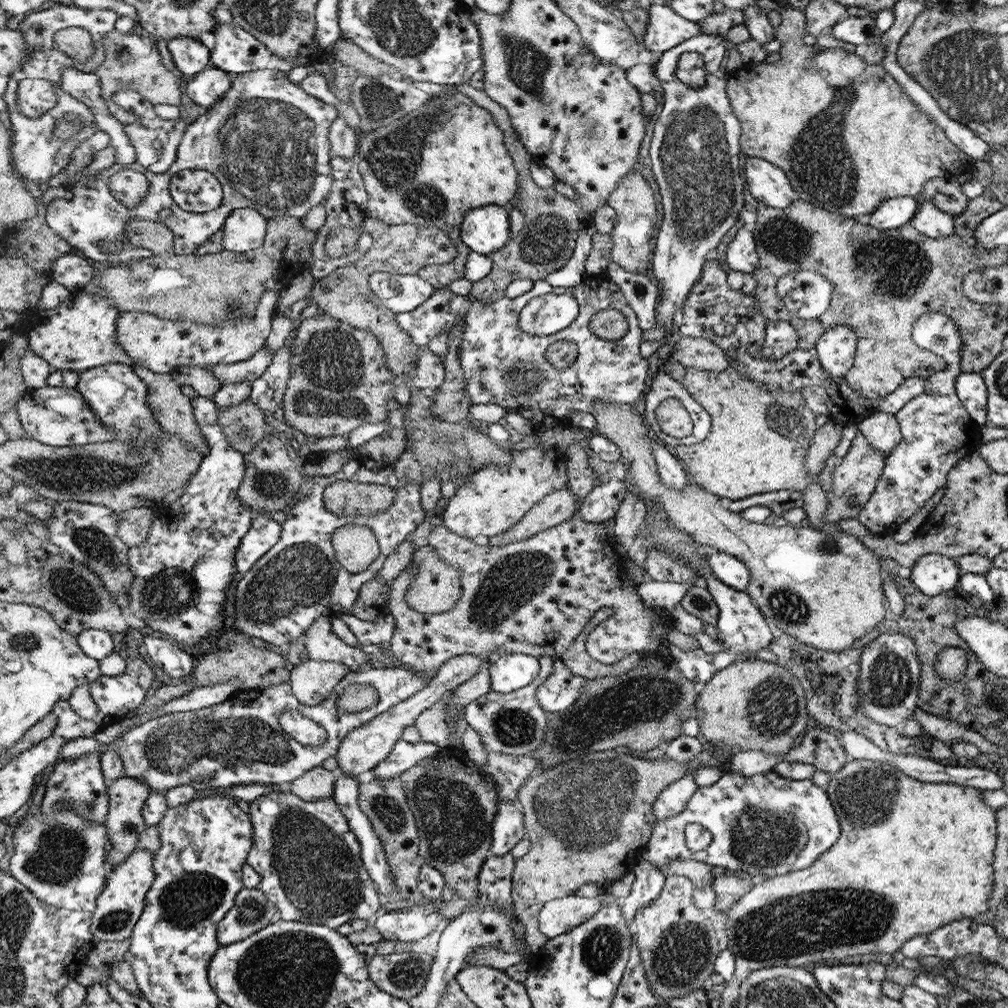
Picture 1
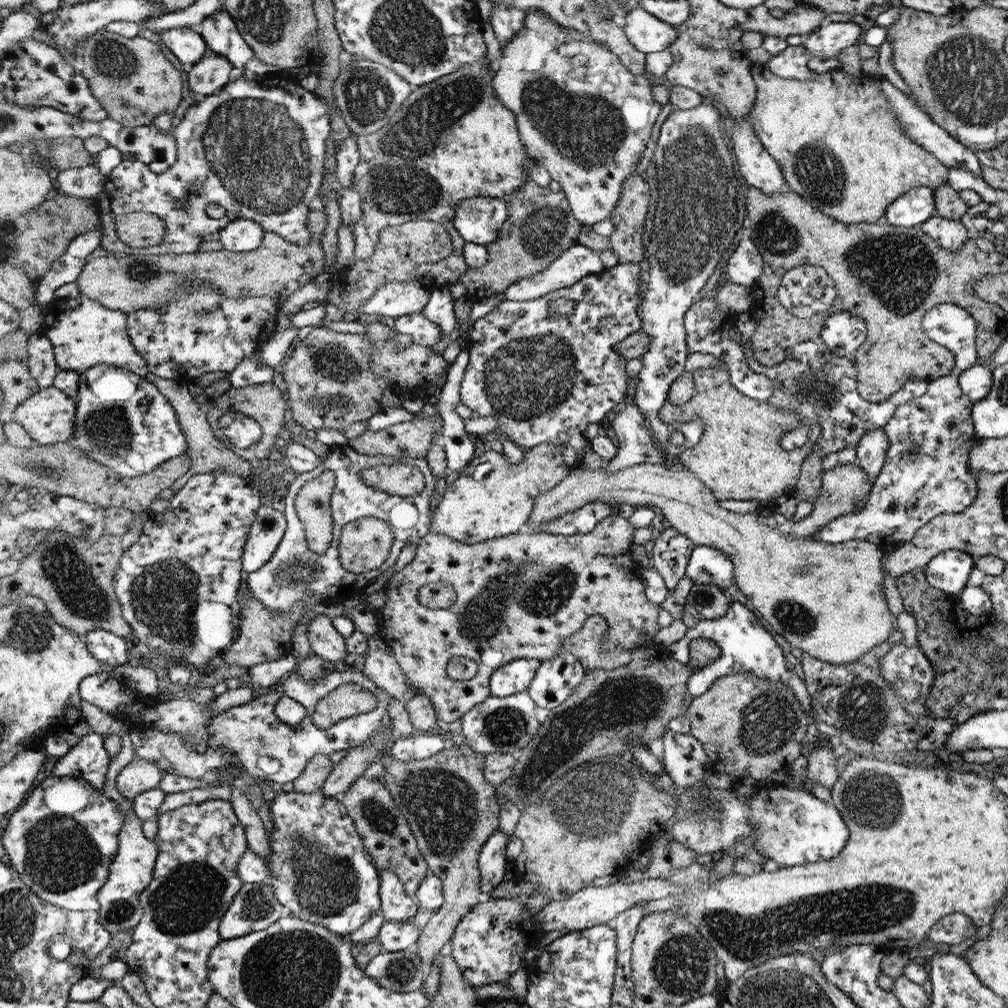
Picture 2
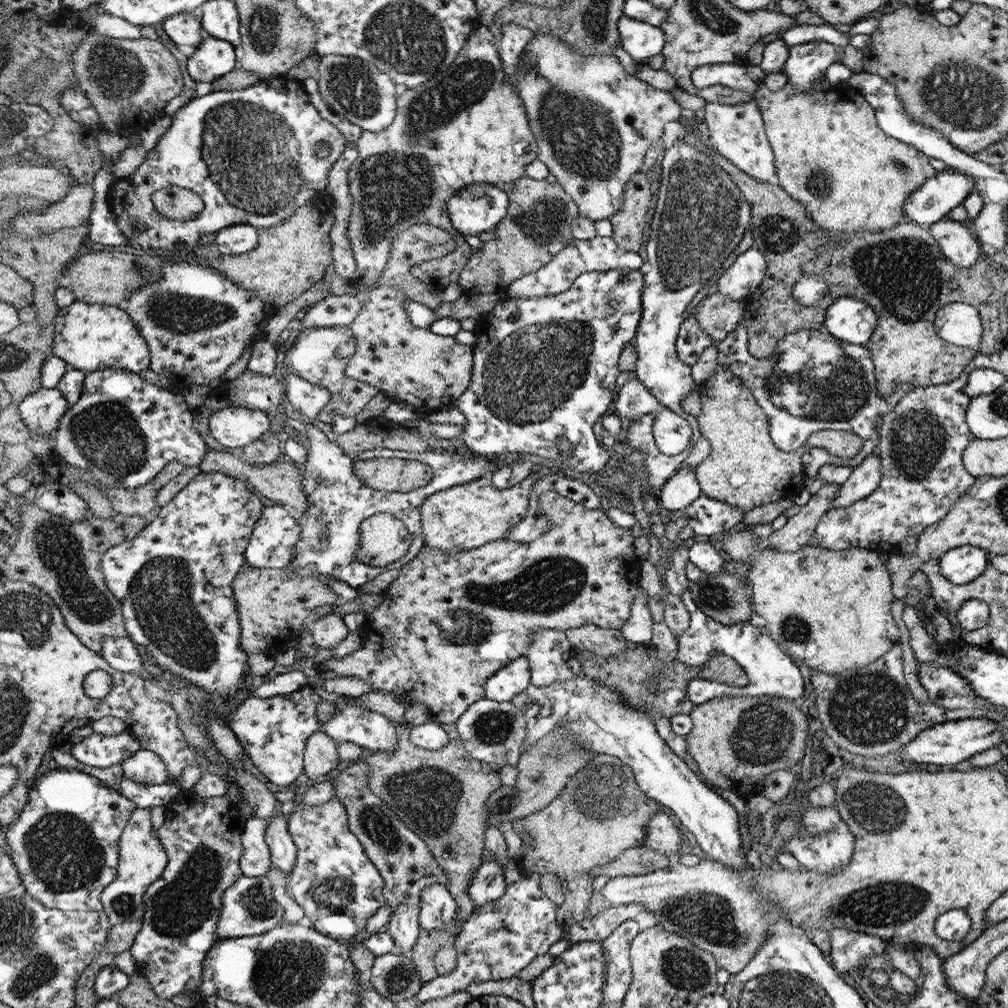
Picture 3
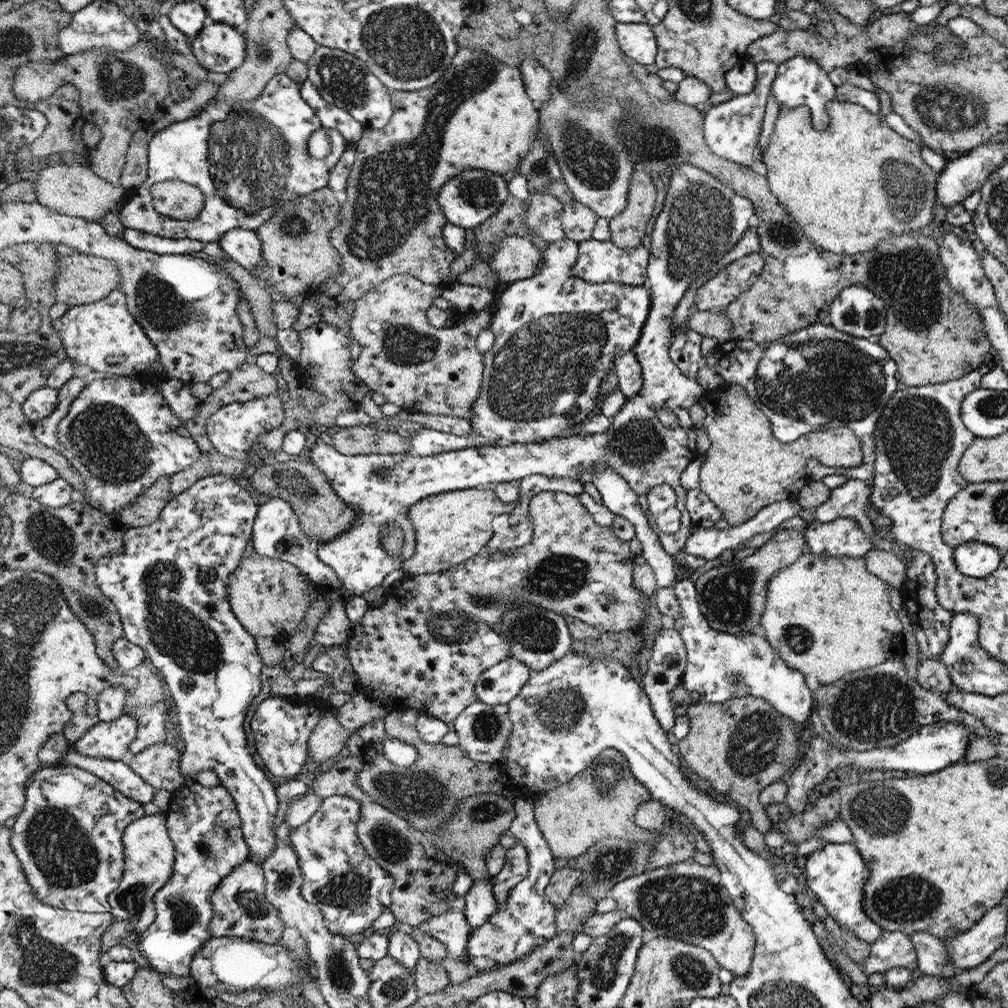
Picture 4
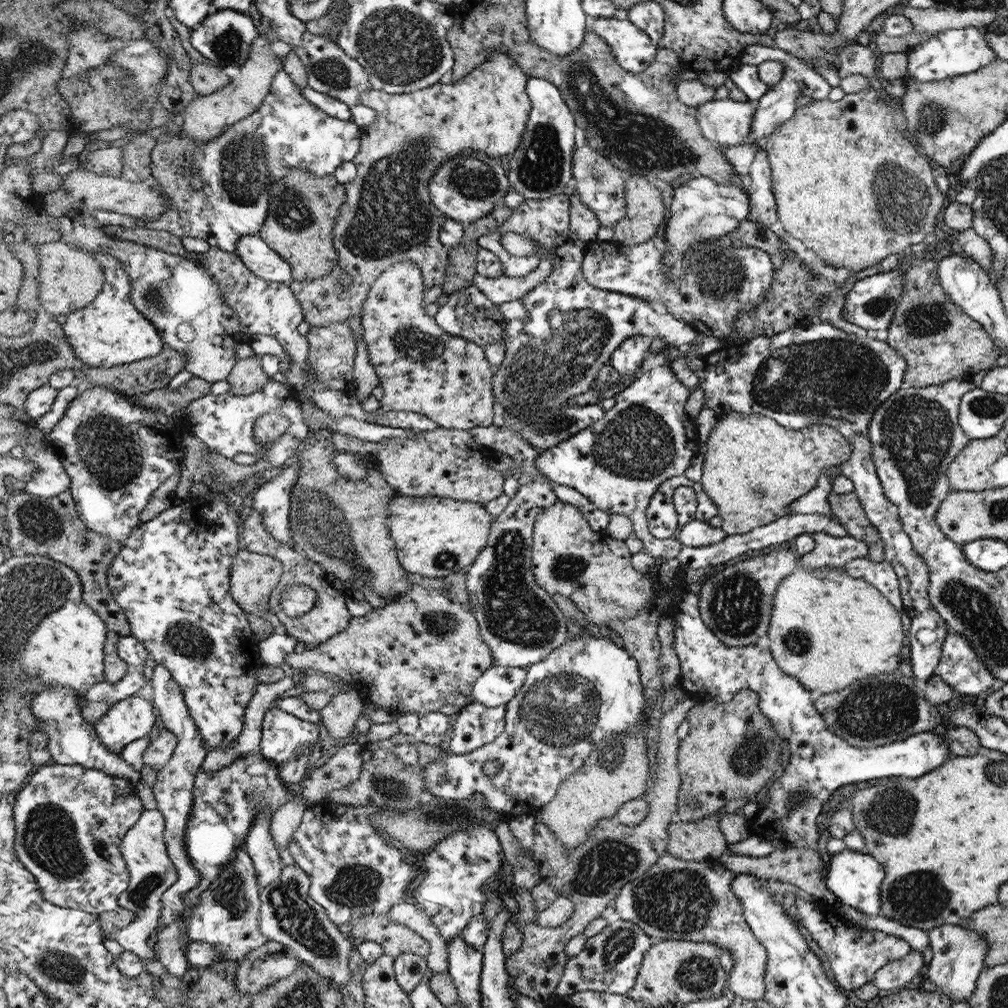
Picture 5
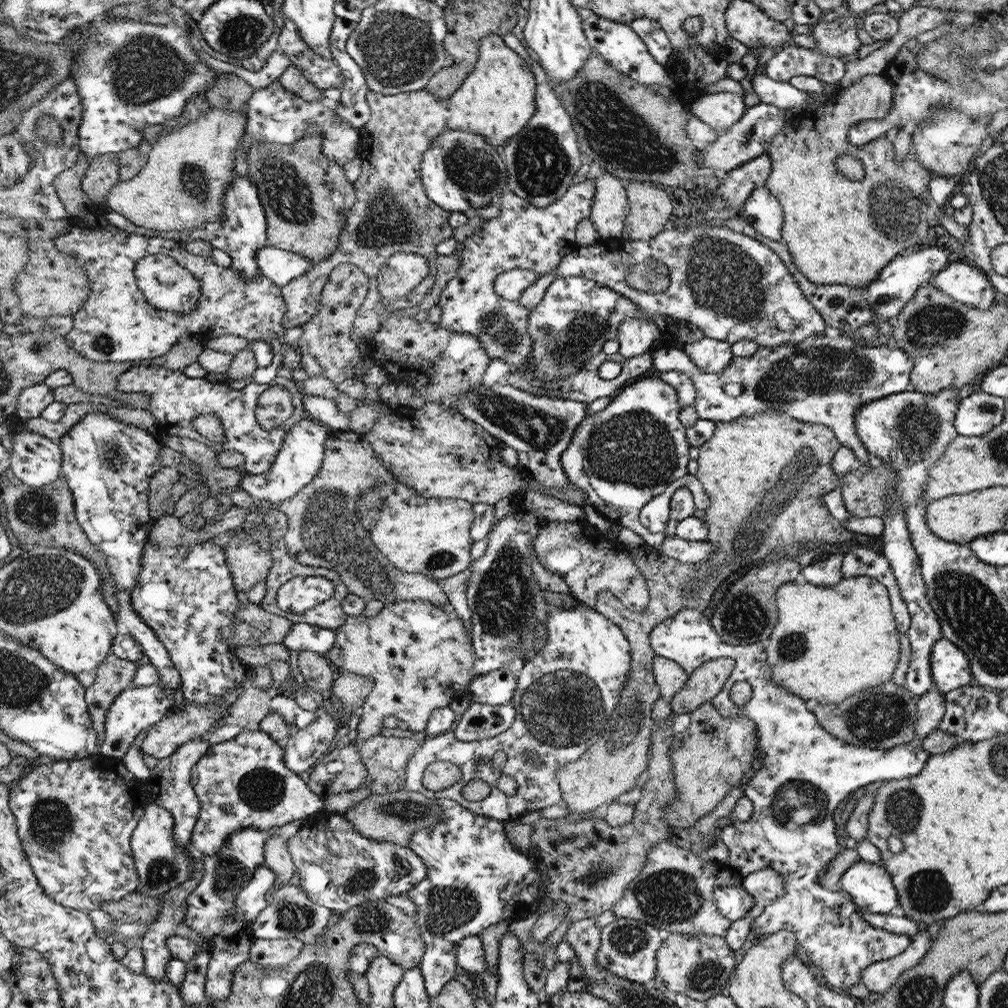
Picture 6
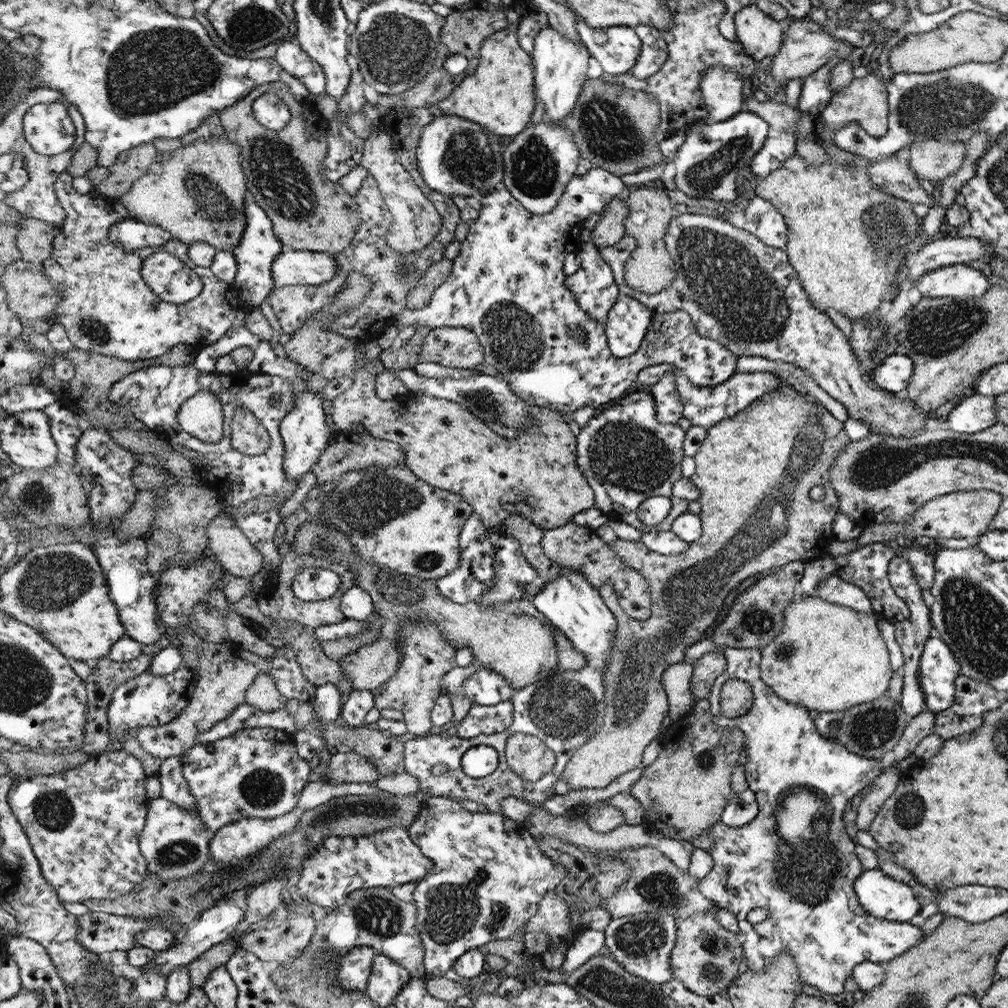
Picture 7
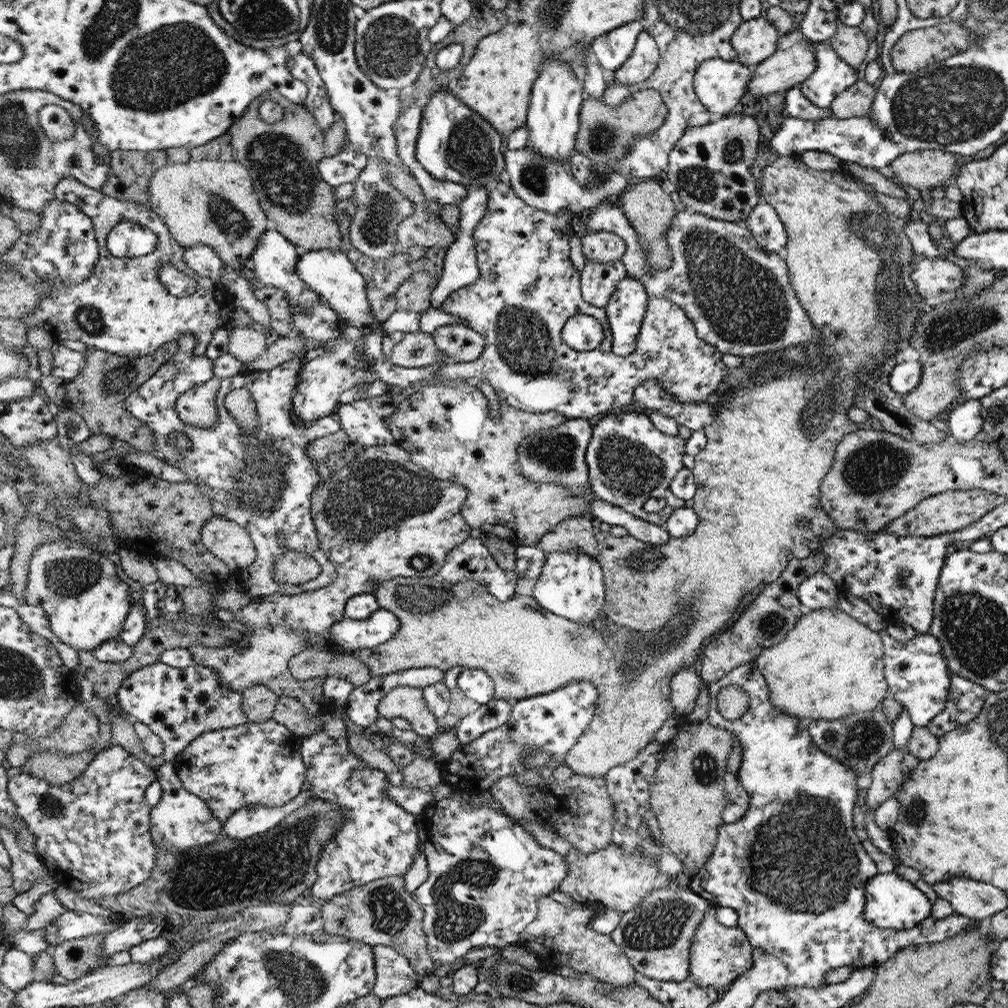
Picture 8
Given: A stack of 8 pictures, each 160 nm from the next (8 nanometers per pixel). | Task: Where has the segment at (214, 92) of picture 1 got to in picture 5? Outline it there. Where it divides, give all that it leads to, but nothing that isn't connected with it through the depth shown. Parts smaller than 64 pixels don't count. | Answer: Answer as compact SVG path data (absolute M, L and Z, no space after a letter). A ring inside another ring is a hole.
M214 10L214 12L204 19L199 26L191 30L190 42L192 46L208 58L216 63L218 67L224 68L229 65L240 67L247 63L250 44L254 42L254 38L258 38L258 30L252 22L249 12L238 12L237 10Z

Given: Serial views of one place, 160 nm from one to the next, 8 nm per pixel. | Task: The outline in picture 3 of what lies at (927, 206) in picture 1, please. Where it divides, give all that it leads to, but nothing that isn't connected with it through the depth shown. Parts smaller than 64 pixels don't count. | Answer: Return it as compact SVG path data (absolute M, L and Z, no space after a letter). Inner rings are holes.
M945 218L928 227L936 242L942 246L943 252L960 268L972 266L983 254L973 231L960 221Z

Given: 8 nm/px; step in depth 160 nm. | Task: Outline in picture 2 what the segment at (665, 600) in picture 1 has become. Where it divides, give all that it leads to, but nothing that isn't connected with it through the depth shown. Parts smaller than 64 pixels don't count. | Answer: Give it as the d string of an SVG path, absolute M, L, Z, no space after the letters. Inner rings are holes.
M697 546L688 562L685 577L696 584L712 584L722 590L736 585L735 568L722 552L711 547Z

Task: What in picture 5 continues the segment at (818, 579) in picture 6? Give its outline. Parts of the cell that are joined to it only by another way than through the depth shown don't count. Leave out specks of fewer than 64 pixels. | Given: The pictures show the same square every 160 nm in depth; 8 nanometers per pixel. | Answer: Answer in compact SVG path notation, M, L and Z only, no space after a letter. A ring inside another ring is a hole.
M813 533L812 536L816 546L798 562L798 566L808 570L844 567L850 561L869 554L868 545L854 537L837 537L828 533Z

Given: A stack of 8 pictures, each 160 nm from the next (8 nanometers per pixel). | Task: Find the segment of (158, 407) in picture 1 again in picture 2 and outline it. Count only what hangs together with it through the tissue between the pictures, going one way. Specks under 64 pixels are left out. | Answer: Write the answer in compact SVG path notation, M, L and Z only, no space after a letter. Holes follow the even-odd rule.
M152 372L147 374L146 377L156 384L156 386L159 386L159 389L167 396L167 399L173 402L179 416L180 424L182 425L184 436L187 437L187 453L191 456L192 468L174 482L174 486L171 488L174 492L178 493L191 476L215 471L216 469L238 473L240 476L251 476L252 469L250 461L248 462L236 455L214 434L214 428L209 425L209 420L202 408L201 400L190 395L186 384L158 376Z

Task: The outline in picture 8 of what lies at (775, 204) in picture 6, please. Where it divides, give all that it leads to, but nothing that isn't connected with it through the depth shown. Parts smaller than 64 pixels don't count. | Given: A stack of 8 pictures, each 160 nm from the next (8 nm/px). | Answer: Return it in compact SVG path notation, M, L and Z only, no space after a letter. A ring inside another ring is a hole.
M760 204L747 218L748 228L765 251L778 253L787 245L784 223L770 204Z

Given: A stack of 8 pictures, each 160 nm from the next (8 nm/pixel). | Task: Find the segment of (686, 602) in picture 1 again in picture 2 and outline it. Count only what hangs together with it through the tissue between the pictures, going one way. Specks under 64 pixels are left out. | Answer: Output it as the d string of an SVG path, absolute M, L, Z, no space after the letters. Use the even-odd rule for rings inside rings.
M696 584L687 597L701 618L715 620L722 618L731 610L732 600L725 590L712 584Z

